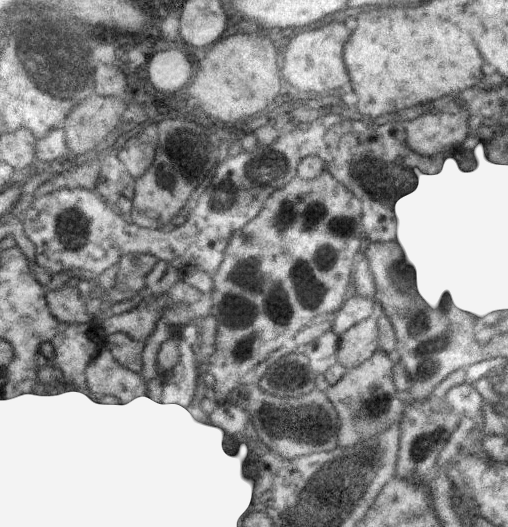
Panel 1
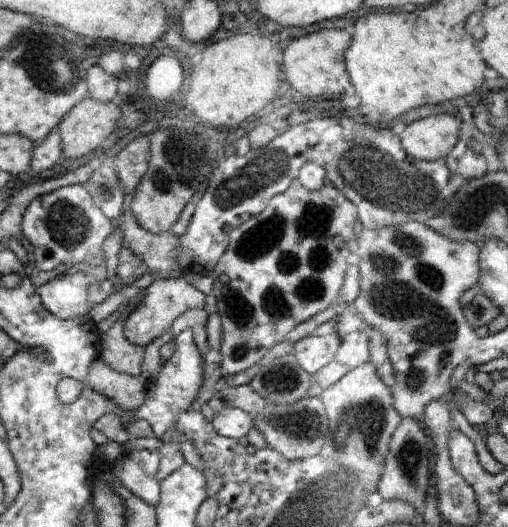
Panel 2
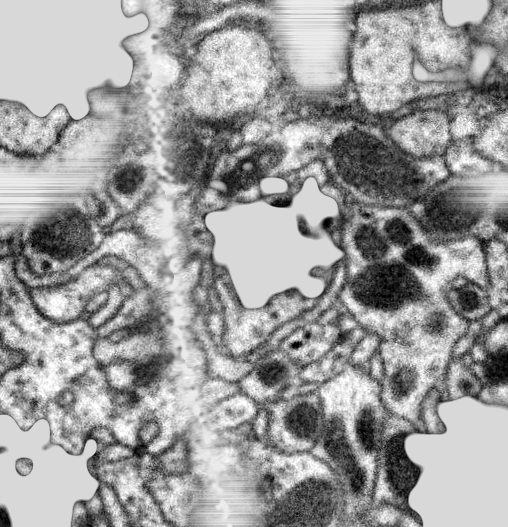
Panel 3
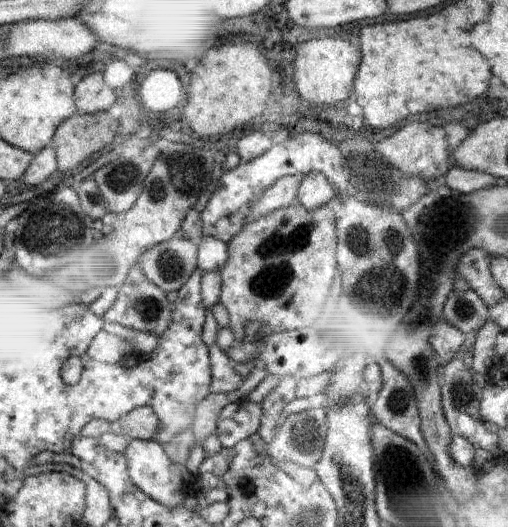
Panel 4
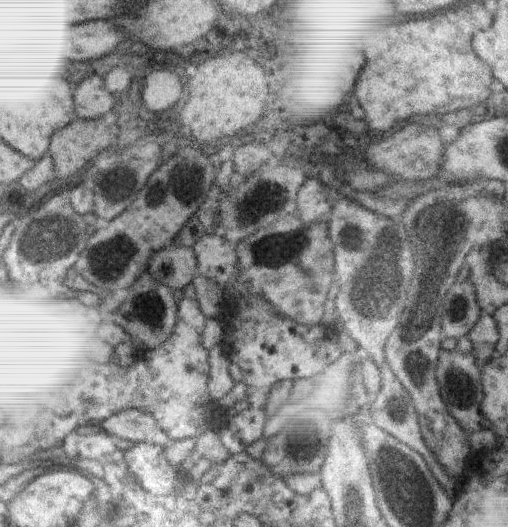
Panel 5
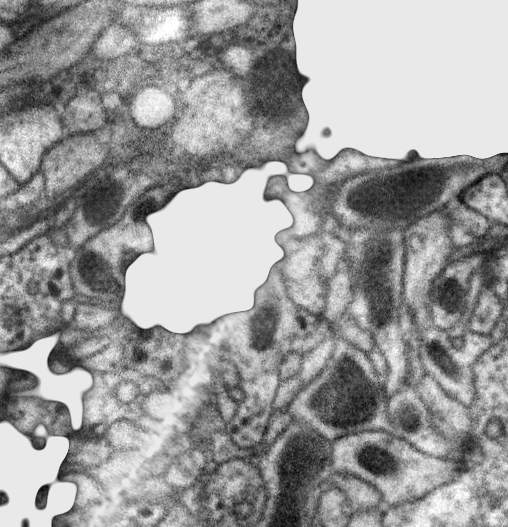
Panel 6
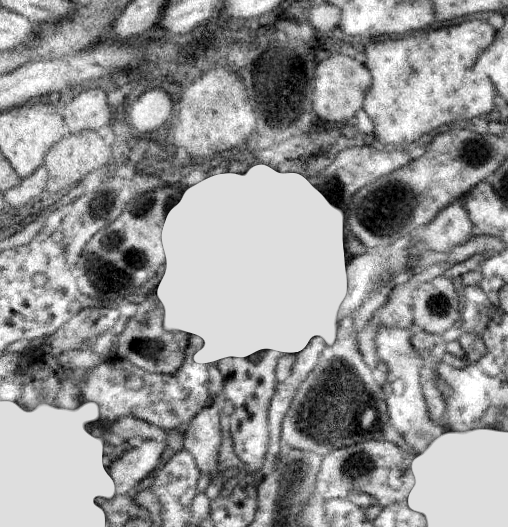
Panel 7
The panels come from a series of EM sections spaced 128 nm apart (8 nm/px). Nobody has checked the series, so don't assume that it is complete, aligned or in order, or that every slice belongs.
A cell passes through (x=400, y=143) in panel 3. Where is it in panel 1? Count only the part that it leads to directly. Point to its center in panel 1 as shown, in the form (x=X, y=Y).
(x=439, y=132)

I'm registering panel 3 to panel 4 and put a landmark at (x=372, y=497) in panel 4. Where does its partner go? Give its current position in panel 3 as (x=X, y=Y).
(x=370, y=488)

